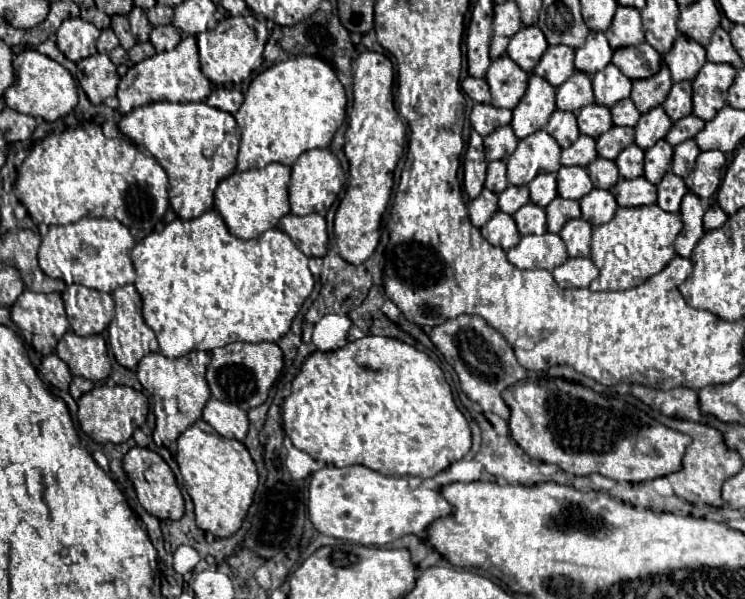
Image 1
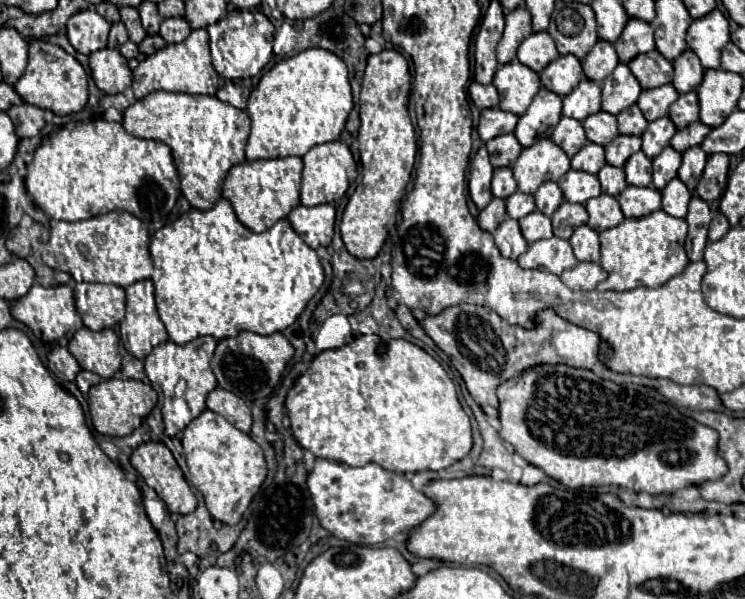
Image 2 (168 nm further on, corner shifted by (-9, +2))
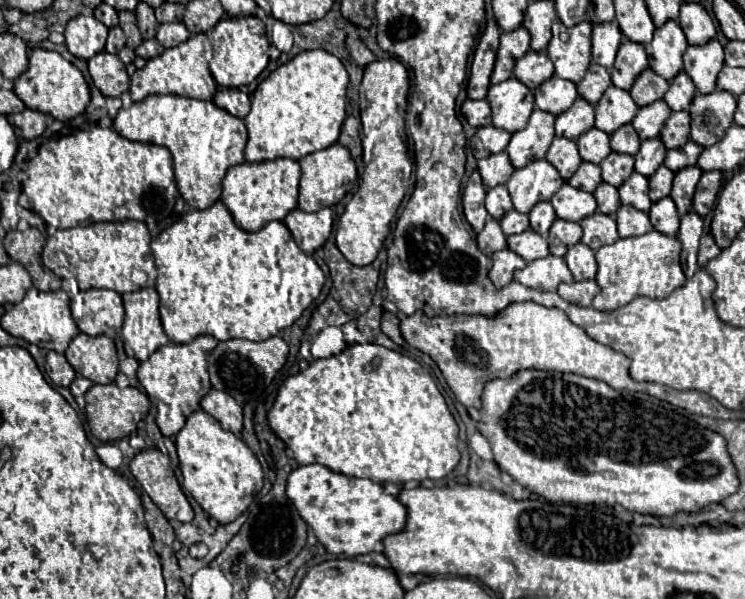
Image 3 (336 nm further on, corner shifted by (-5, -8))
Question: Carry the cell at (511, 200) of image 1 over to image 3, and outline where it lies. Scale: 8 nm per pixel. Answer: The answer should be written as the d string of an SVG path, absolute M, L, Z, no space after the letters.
M508 211L502 219L500 219L500 225L502 225L502 231L504 235L516 235L520 231L526 231L530 227L528 223L528 215L524 213L518 213L518 211Z

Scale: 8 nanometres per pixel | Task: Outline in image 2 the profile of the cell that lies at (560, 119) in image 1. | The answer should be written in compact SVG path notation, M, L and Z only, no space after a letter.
M562 117L552 133L552 141L560 145L568 157L572 157L586 143L586 133L582 123L572 117Z

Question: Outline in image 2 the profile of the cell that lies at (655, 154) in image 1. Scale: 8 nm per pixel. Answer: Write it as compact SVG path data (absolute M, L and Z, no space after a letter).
M666 147L658 157L652 159L652 173L654 173L654 187L662 189L668 181L672 181L676 177L676 171L682 163L682 155L672 149Z

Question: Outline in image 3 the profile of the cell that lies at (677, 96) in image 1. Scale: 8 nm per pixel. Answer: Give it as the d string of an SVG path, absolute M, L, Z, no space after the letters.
M686 111L672 113L668 117L668 121L664 123L664 129L660 133L662 143L666 145L666 149L684 147L688 137L690 137L690 115Z

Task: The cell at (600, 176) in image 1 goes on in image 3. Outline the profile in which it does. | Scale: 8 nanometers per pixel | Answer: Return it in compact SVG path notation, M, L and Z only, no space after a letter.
M600 183L594 191L594 197L598 201L598 211L604 215L614 215L620 207L620 197L618 197L618 189L608 185L608 183Z

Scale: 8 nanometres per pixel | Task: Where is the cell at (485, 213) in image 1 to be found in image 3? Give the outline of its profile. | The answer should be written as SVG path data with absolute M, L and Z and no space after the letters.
M488 219L486 221L486 227L484 227L484 231L482 233L478 233L478 247L480 247L480 251L484 251L484 255L492 255L492 253L496 253L496 251L500 251L500 249L504 249L506 247L506 235L502 233L502 229L500 229L500 223L496 221L496 219Z

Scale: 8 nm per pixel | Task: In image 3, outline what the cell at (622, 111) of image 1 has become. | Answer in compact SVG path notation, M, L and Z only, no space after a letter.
M624 125L618 131L610 135L610 147L616 153L626 153L626 155L636 155L640 149L640 137L636 135L632 125Z

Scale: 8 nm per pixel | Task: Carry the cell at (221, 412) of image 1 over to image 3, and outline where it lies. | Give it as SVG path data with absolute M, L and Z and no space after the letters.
M210 389L202 397L200 407L206 413L210 413L214 419L218 419L226 431L240 435L240 431L242 431L242 407L226 391Z

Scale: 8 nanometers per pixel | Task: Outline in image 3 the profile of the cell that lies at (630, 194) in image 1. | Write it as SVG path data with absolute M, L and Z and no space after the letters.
M622 205L616 213L616 223L618 223L618 233L620 237L636 237L652 231L652 223L644 211L638 211L634 207Z

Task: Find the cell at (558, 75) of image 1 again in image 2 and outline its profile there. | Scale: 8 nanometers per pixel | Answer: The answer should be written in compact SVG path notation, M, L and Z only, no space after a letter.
M560 55L550 65L546 65L546 69L540 73L542 85L562 97L568 95L582 79L584 79L584 71L576 55Z

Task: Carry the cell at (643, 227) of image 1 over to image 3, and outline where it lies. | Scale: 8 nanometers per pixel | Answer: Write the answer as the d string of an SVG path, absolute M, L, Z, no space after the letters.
M650 231L640 237L618 239L614 245L604 245L596 253L598 273L596 283L600 285L600 295L594 297L592 307L598 311L614 311L628 305L632 299L644 295L652 299L664 299L674 289L686 283L680 267L680 241L658 231Z

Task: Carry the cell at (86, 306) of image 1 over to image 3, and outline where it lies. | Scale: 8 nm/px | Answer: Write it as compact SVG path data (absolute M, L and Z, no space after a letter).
M110 289L80 291L72 299L70 309L78 329L86 335L106 335L120 331L124 321L122 297Z

